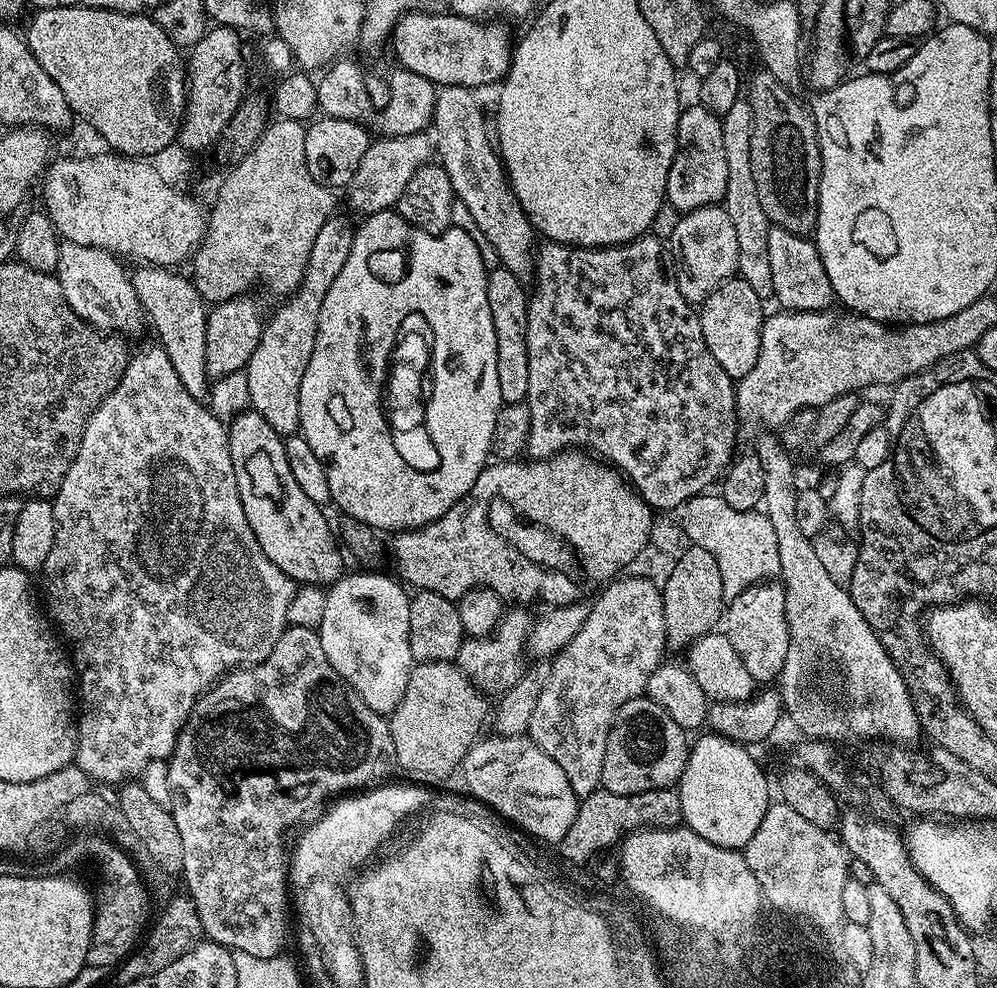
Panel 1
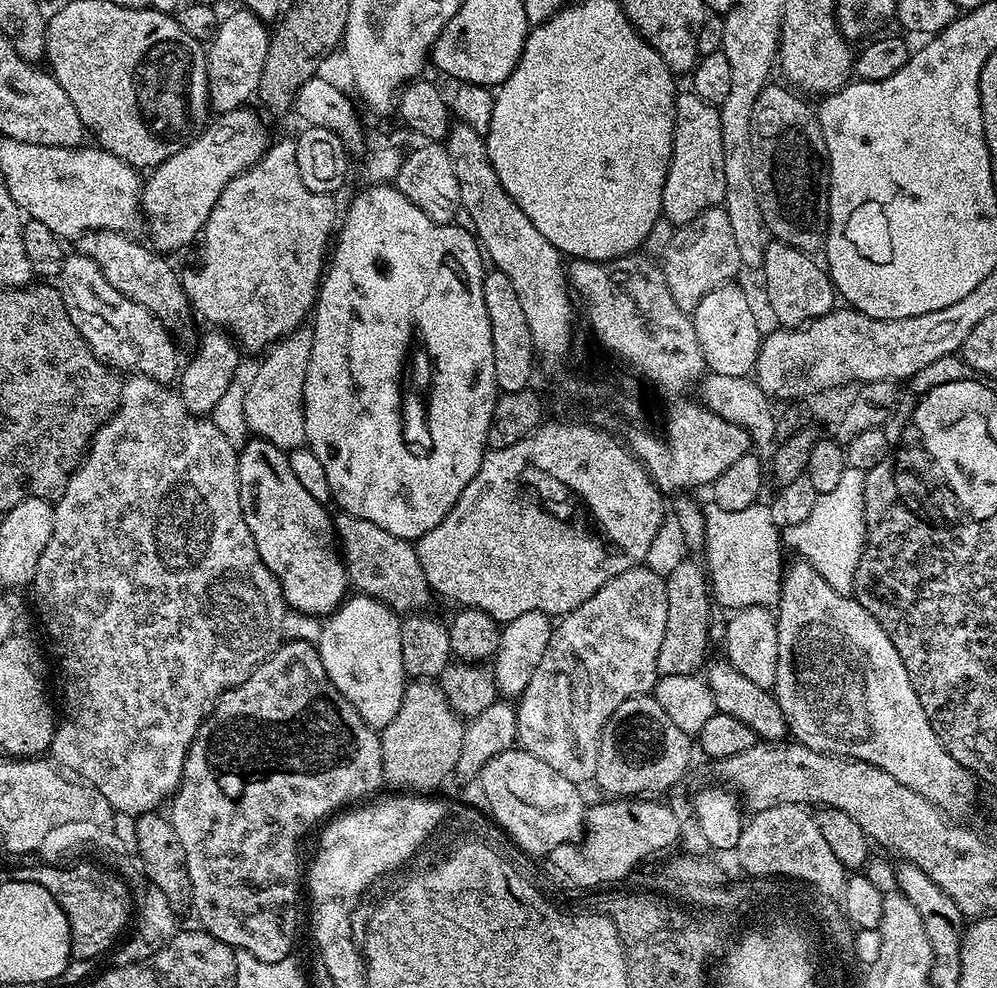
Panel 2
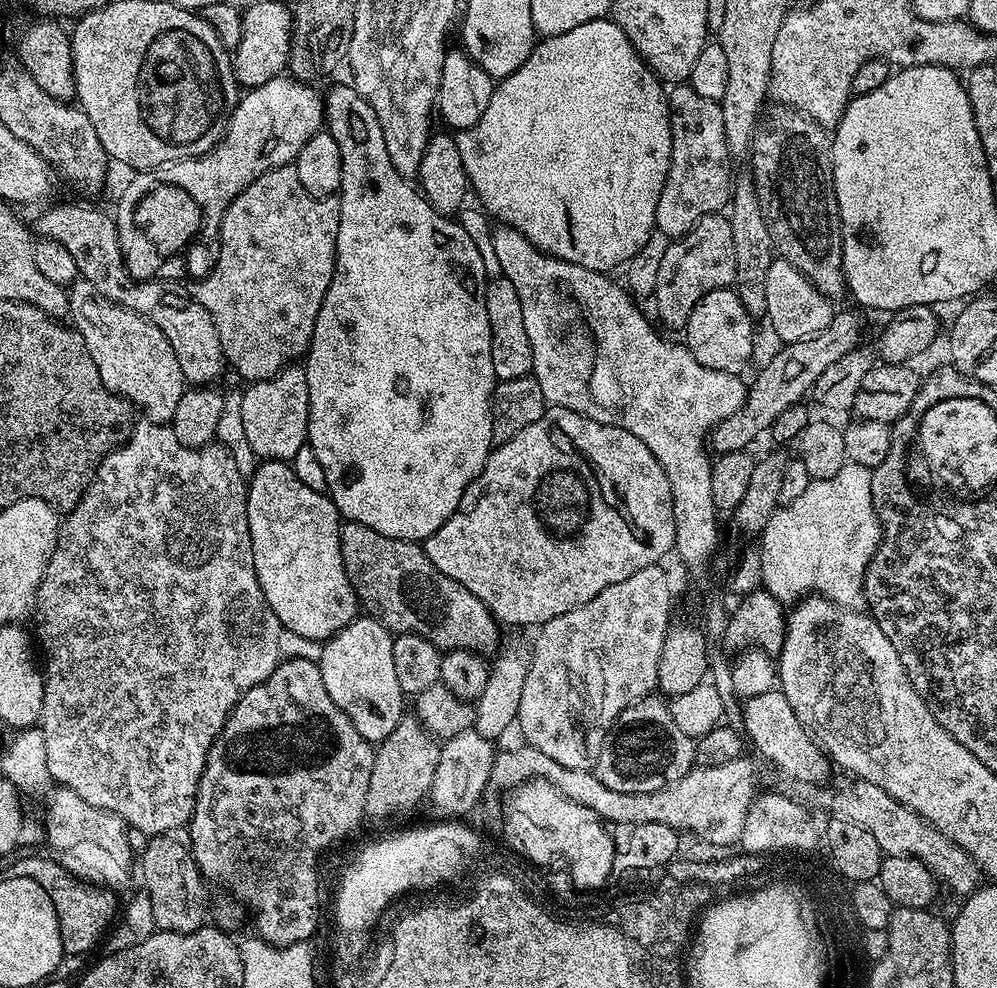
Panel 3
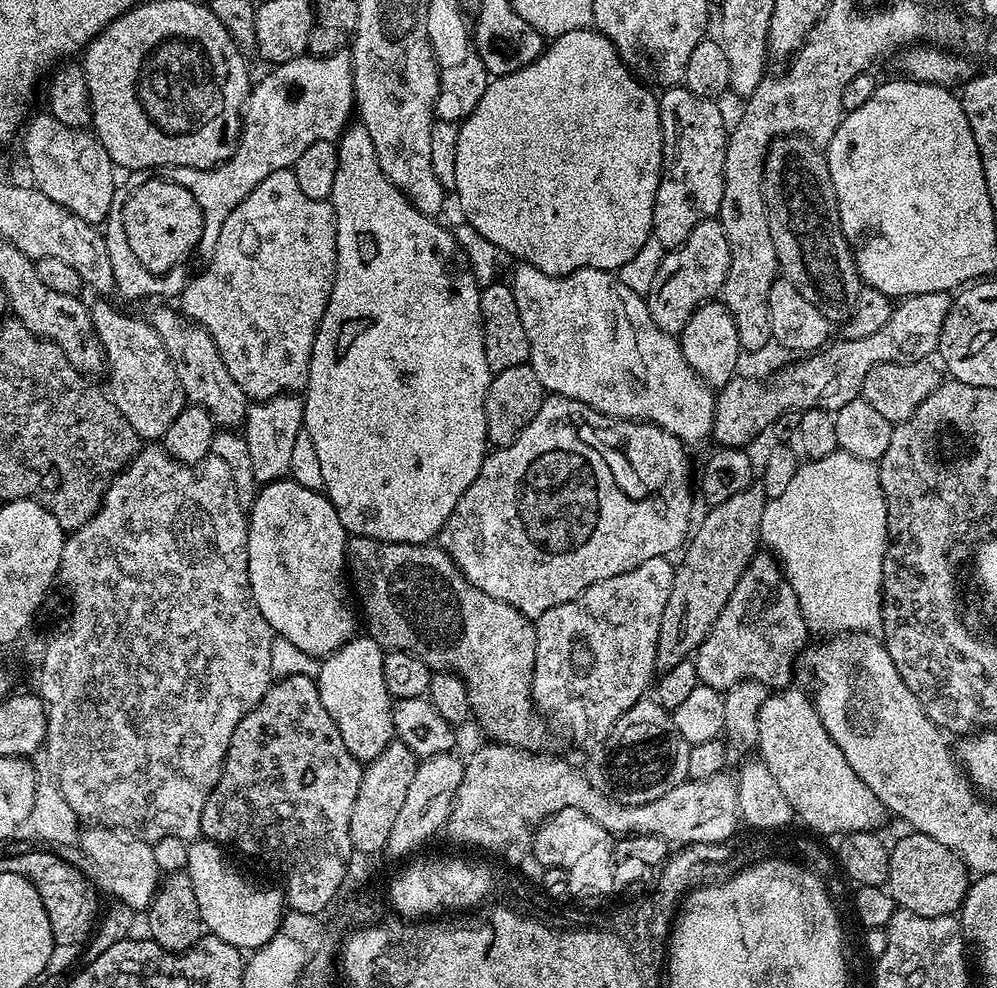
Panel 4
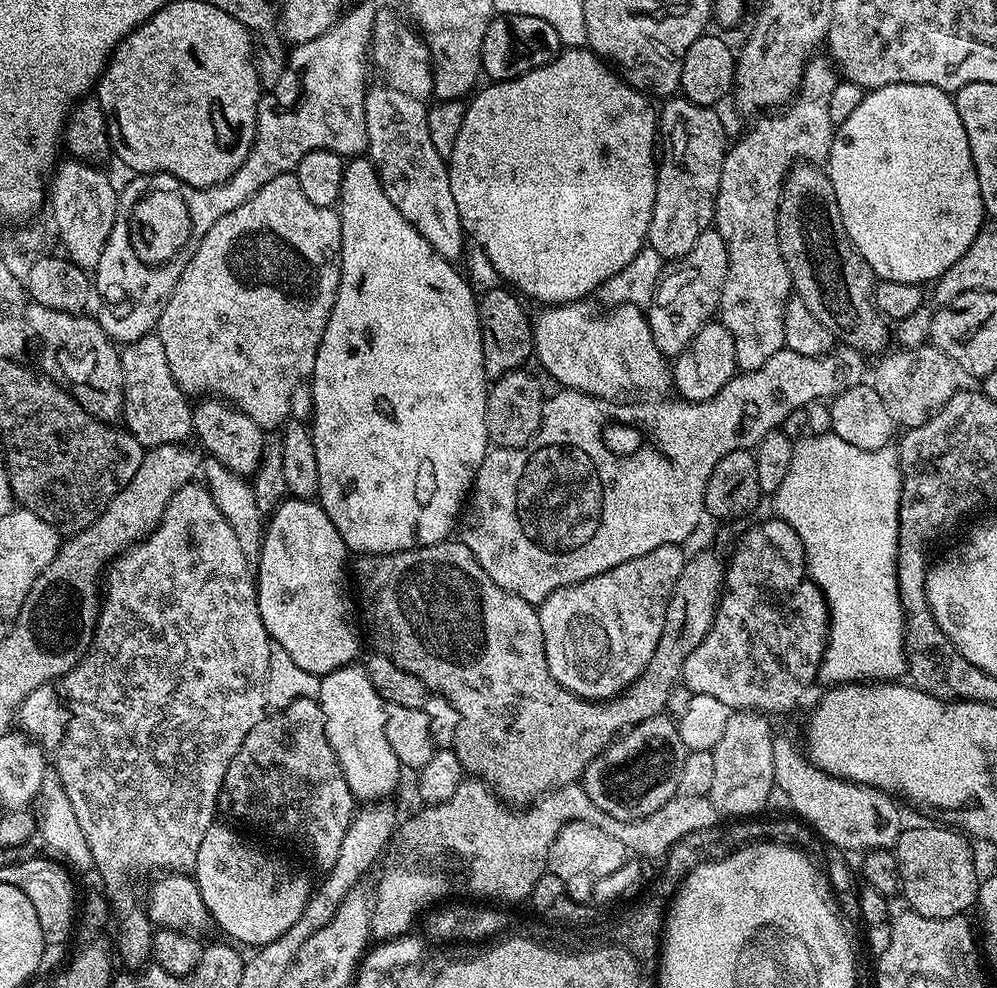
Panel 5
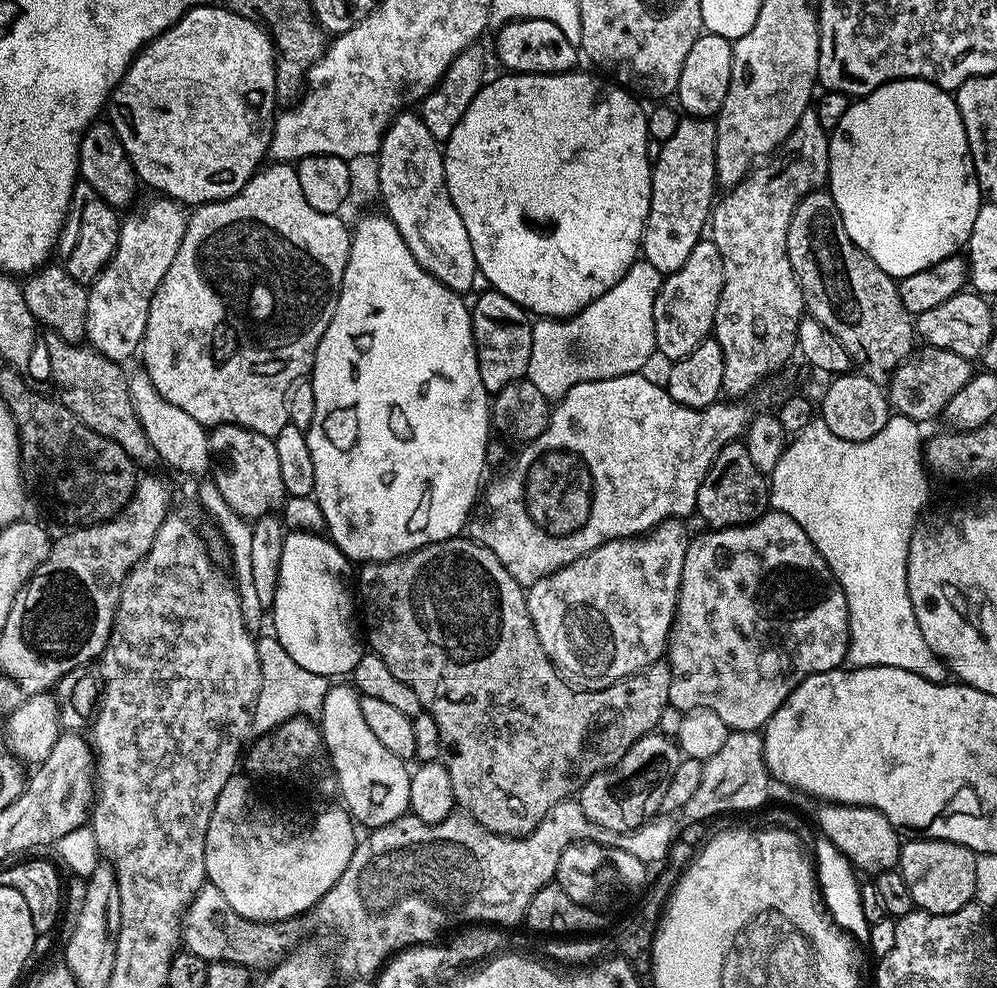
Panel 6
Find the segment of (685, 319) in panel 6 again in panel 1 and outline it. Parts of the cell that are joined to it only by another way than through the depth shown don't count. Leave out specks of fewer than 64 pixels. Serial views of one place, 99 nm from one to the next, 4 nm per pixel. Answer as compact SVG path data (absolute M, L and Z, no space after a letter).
M711 204L710 206L706 206L705 208L699 208L698 210L694 210L693 212L686 212L681 215L680 221L678 222L678 226L674 226L674 234L672 235L670 241L670 248L676 251L676 268L674 267L674 275L676 278L676 285L678 286L678 290L682 290L682 298L686 298L688 303L693 306L699 306L704 303L704 299L708 297L712 293L712 291L718 287L722 282L726 282L727 280L733 279L737 275L738 272L738 237L734 231L734 225L730 223L730 214L726 214L726 210L722 206L717 206Z

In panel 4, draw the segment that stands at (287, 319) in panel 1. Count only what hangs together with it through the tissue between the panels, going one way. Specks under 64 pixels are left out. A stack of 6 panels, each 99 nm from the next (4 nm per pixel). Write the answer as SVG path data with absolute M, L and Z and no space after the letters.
M285 394L248 405L248 419L242 425L242 435L250 450L250 466L254 466L257 485L282 480L290 470L290 449L294 438L304 431L304 402L299 395Z

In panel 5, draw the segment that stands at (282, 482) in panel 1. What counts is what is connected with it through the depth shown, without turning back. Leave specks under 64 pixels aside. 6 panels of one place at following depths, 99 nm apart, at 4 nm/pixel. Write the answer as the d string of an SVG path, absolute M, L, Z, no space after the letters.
M285 498L267 517L264 539L260 541L260 558L254 568L260 617L274 643L283 646L286 654L290 654L290 658L294 658L302 670L310 670L310 674L321 678L353 663L360 652L362 624L358 619L358 604L350 587L350 572L344 569L348 559L350 553L342 542L342 534L334 530L334 522L330 522L326 510L315 499Z

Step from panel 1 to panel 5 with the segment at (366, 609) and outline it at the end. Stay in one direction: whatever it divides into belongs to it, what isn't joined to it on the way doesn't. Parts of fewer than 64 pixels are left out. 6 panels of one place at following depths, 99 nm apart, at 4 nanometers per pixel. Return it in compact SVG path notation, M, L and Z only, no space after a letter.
M356 662L347 664L323 677L318 699L326 722L326 738L330 738L330 746L342 766L342 774L346 774L353 797L360 802L372 802L395 790L402 765L386 739L385 703L378 690L374 690L367 667L358 665Z

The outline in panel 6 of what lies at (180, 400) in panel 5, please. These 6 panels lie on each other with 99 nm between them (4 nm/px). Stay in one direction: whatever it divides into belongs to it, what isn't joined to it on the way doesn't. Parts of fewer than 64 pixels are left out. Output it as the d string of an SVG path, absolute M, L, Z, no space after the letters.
M137 370L128 376L128 389L138 420L142 422L142 430L146 430L146 438L150 438L150 446L154 446L157 457L161 461L165 460L176 472L185 472L188 476L196 476L195 478L203 477L207 473L204 471L207 470L208 463L214 459L209 429L194 422L194 418L190 418L186 410L174 406L174 402L168 402L143 370Z

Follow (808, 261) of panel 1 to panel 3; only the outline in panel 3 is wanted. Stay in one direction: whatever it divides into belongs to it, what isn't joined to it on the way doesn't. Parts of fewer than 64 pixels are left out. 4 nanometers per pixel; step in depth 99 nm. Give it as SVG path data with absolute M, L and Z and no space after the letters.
M773 259L770 270L766 270L764 289L766 306L763 315L768 316L768 324L781 345L806 342L806 338L814 338L830 326L834 315L833 301L825 298L797 268L790 266L790 262Z

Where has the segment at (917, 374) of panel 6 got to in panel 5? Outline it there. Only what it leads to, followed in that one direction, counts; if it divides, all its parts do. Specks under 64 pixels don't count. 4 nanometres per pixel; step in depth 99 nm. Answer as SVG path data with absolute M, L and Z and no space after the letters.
M934 346L899 351L889 351L877 359L881 360L873 372L871 369L870 383L878 398L882 398L886 410L890 410L893 425L900 427L901 424L901 429L907 430L922 426L922 422L926 422L937 410L946 406L946 402L950 402L955 392L961 391L962 373L945 352Z

